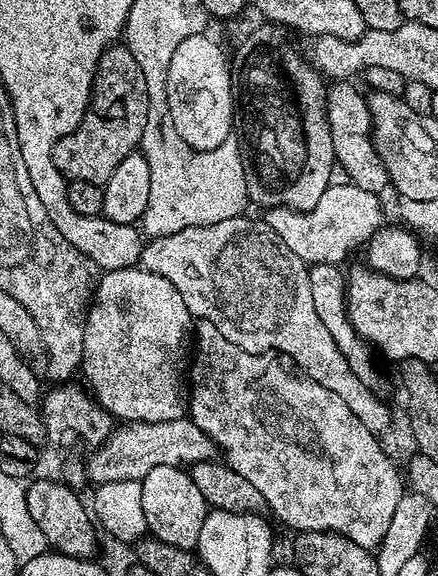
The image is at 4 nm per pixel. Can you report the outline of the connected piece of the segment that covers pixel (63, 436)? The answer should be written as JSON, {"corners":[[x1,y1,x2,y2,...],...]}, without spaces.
{"corners":[[68,387,56,388,60,389,47,388,40,401,42,421,46,425,46,439,51,446,54,444,67,457,67,461,62,465,63,475,61,474,65,484,79,487,78,485,87,484,88,481,87,466,83,458,104,444,111,431,115,429,116,421,85,388,82,388,83,390,64,389]]}

